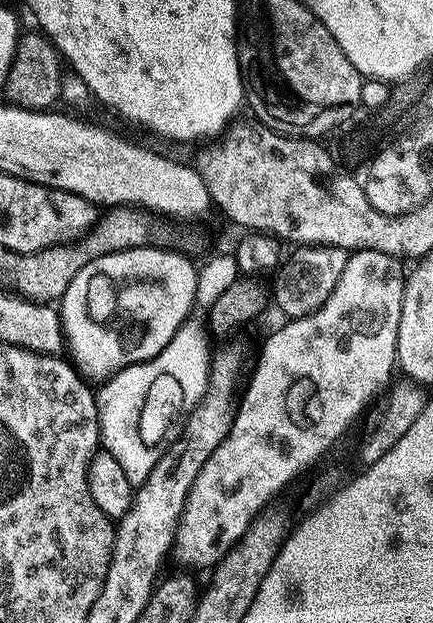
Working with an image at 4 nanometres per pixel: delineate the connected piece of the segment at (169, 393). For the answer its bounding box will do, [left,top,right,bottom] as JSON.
[97,316,211,486]

